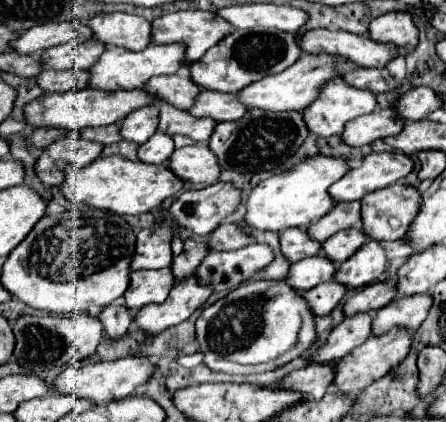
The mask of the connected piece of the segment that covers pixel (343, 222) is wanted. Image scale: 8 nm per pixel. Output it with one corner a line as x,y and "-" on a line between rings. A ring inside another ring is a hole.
342,201
342,203
336,203
336,207
328,215
324,215
318,223
314,223
308,229
308,235
312,235
318,241
326,241
334,233
348,229
352,225
358,225
360,219
362,219
360,201
352,201
352,203

